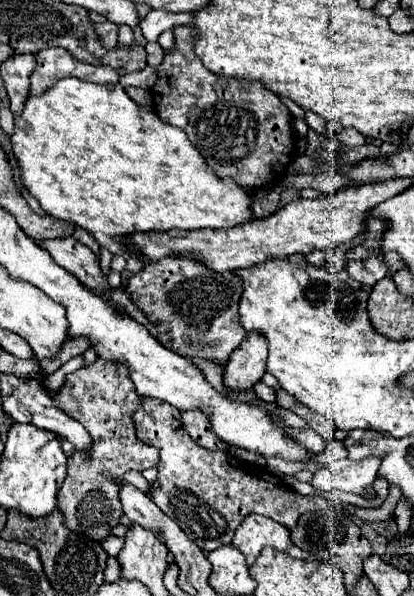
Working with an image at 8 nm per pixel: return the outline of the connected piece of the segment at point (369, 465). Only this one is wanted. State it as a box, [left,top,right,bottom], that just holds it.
[311,457,381,495]

